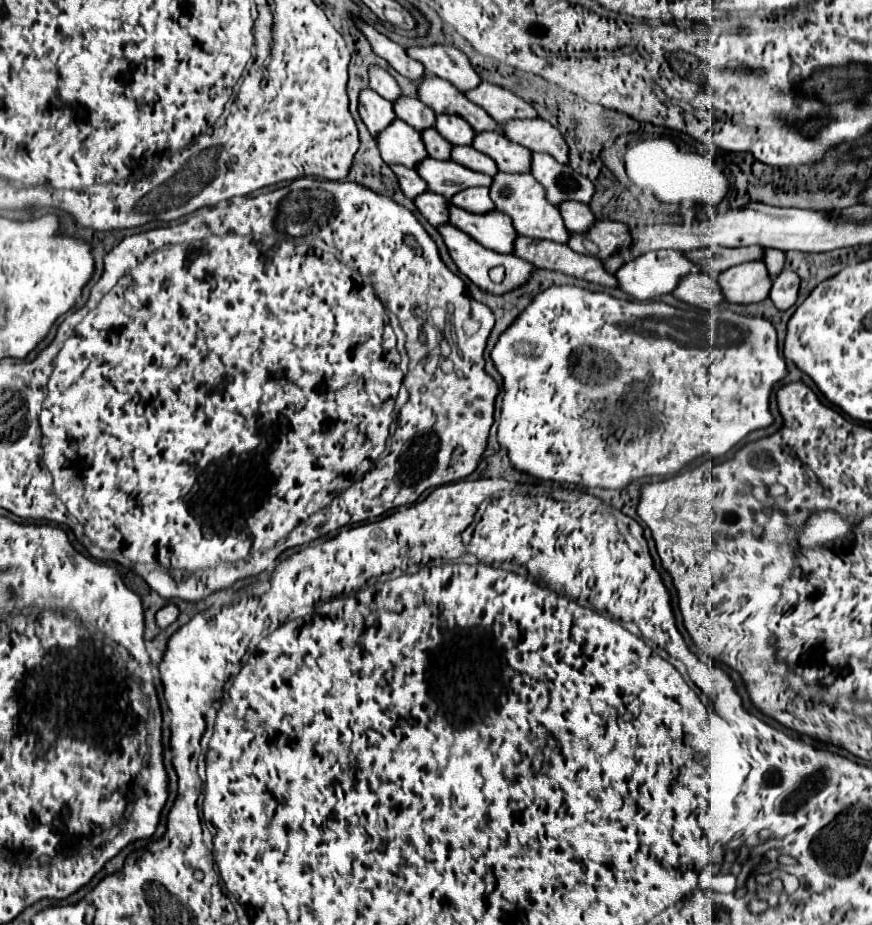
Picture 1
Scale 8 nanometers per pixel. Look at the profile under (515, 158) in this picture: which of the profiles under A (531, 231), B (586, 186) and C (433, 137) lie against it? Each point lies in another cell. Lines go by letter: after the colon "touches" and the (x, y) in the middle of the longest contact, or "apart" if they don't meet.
A: touches (513, 173)
B: touches (531, 162)
C: apart

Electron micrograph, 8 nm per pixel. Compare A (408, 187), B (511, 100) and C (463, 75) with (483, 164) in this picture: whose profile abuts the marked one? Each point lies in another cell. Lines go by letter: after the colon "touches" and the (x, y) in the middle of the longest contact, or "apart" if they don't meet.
A: apart
B: apart
C: apart

